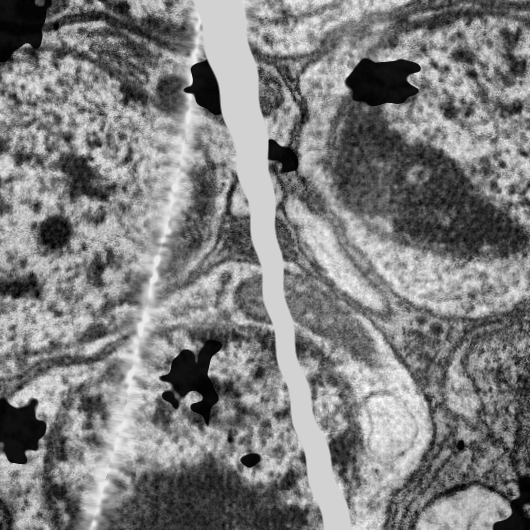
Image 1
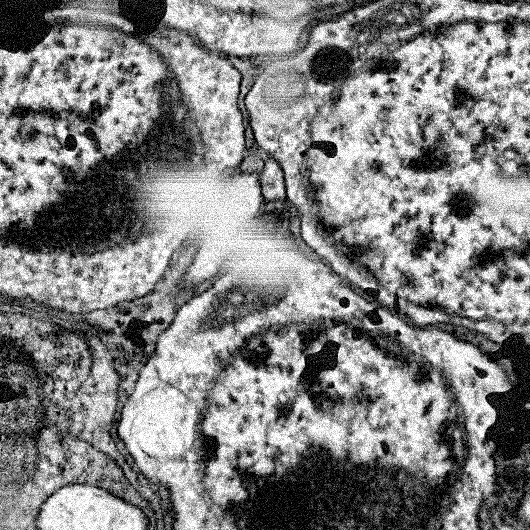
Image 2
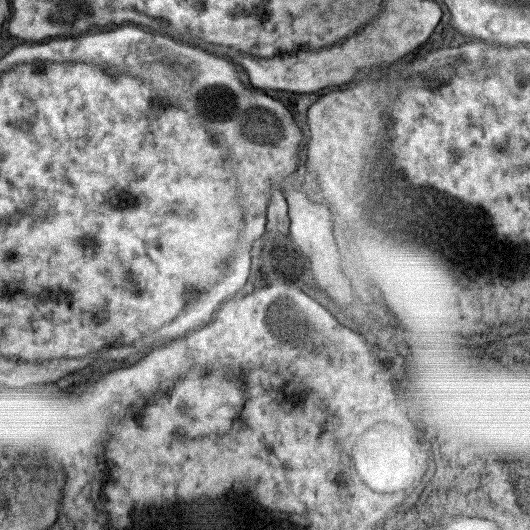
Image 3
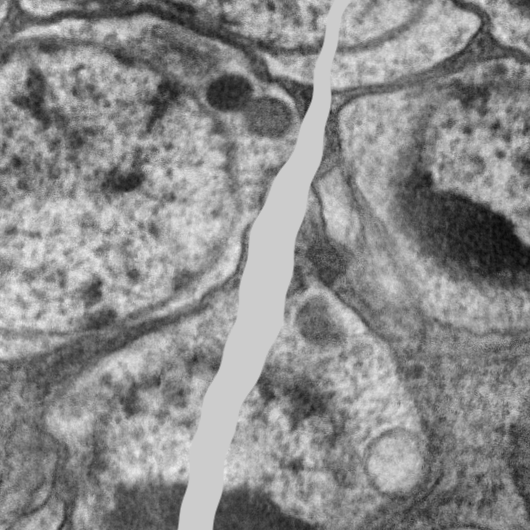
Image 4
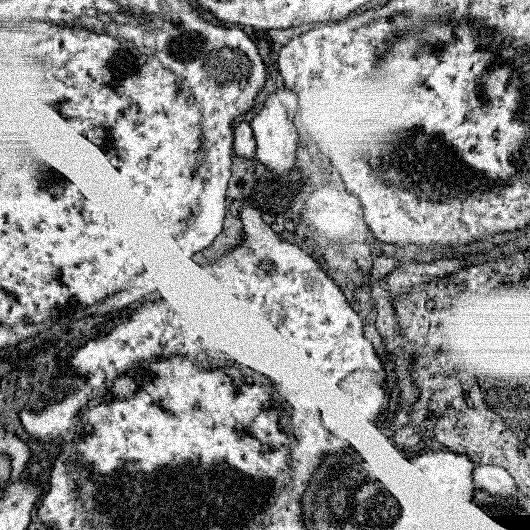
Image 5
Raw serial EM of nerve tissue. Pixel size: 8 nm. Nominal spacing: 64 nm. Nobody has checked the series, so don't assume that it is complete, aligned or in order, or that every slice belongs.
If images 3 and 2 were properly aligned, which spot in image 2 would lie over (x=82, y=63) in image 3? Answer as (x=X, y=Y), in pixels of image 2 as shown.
(x=466, y=24)

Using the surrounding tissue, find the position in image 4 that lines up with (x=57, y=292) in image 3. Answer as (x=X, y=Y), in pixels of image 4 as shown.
(x=52, y=269)

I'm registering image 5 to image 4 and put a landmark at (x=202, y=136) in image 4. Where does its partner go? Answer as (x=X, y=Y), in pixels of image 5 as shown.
(x=169, y=95)

